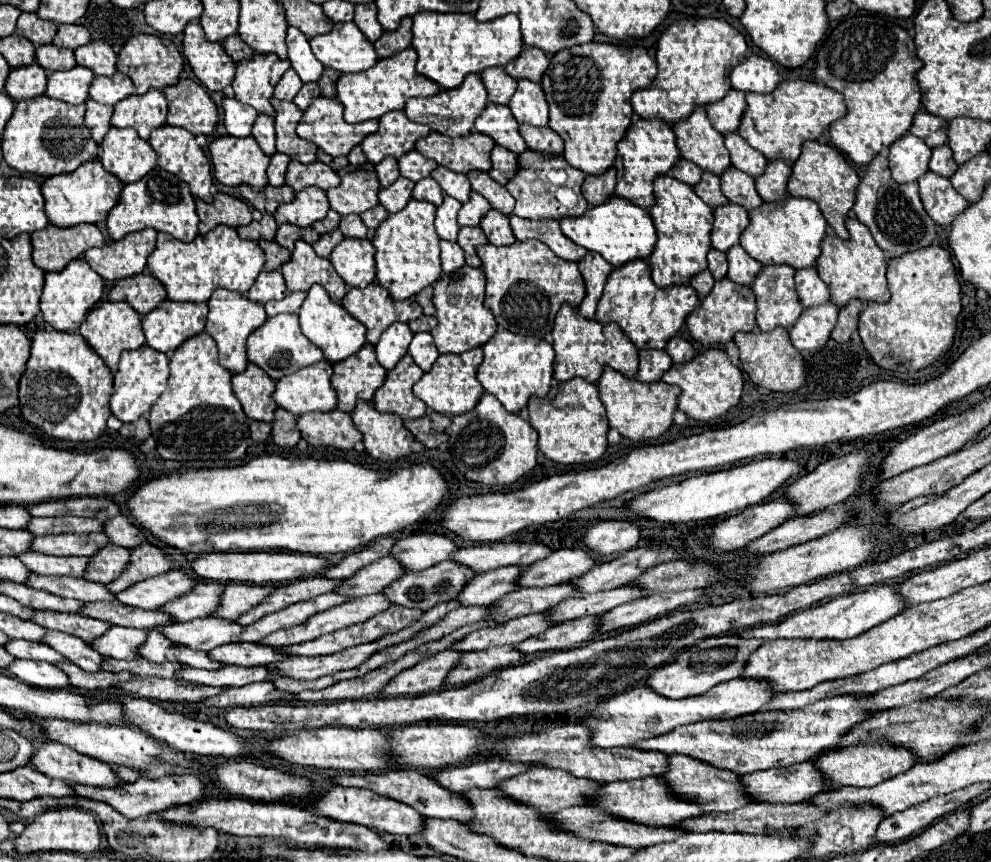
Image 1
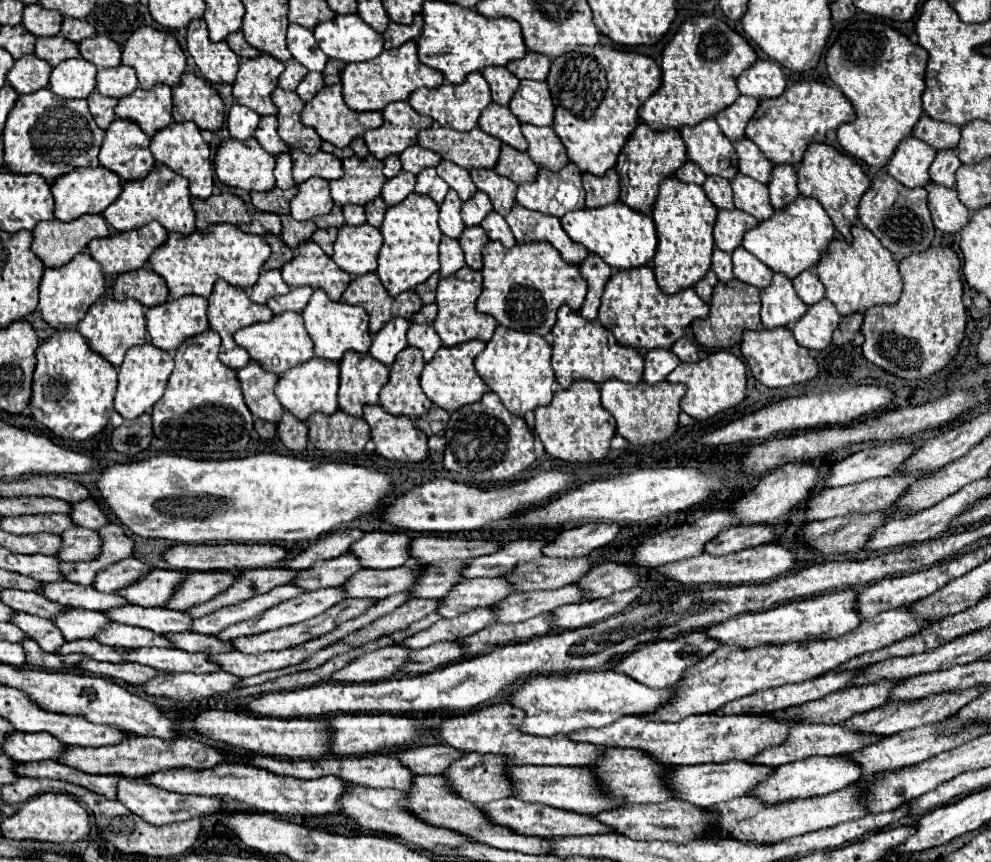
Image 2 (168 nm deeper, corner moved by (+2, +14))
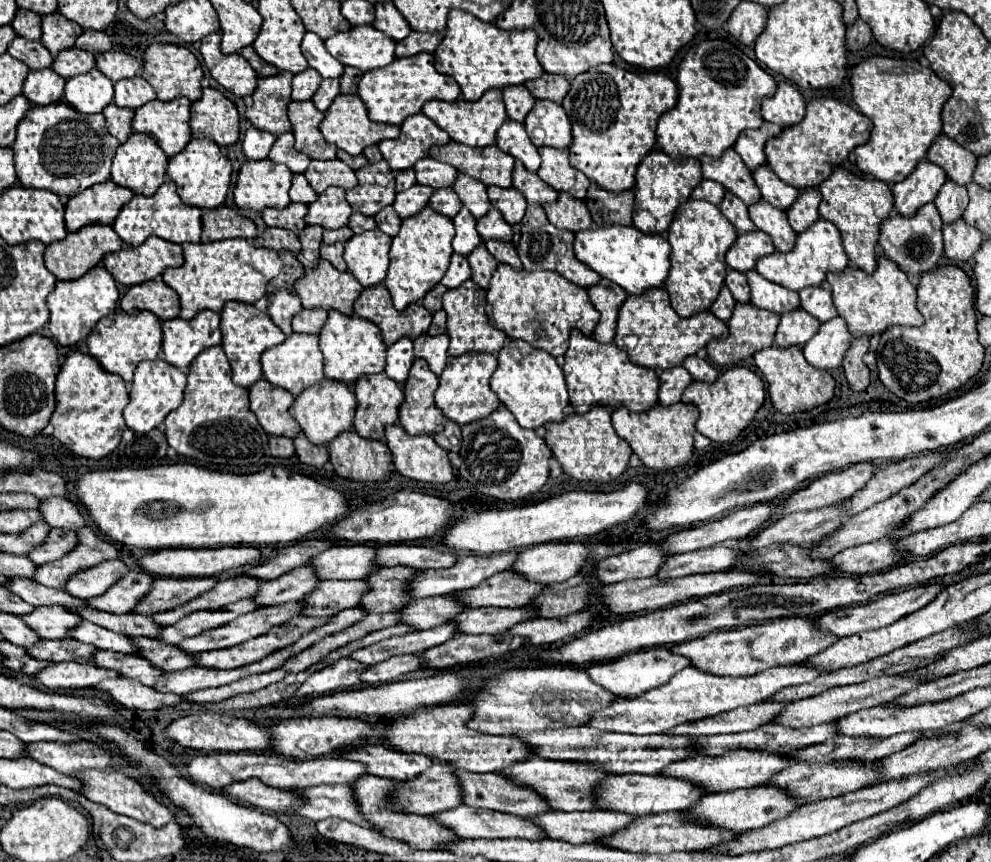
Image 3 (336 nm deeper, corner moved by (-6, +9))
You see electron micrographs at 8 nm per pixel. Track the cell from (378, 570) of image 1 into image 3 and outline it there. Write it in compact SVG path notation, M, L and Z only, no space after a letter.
M297 567L279 579L265 581L265 587L261 589L261 595L255 595L257 603L265 605L279 605L287 601L303 601L309 593L317 589L321 579L315 573L315 567Z

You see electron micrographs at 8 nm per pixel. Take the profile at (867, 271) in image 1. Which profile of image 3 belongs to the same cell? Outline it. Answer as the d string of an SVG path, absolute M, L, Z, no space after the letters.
M885 255L877 257L877 269L873 273L847 267L841 273L827 273L827 283L831 287L835 309L845 319L853 337L871 337L891 325L921 325L921 313L915 307L915 287L909 283L901 267Z

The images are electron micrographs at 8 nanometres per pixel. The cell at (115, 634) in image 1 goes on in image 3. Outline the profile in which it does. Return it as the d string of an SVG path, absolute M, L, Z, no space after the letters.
M35 607L33 613L23 617L29 627L33 627L43 639L67 639L71 631L83 621L81 615L65 611L65 607Z

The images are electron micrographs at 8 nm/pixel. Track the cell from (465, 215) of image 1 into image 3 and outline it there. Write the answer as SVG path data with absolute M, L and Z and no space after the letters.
M491 207L483 217L477 219L477 231L483 241L487 239L501 239L501 241L511 241L511 225L505 223L501 217L501 211Z

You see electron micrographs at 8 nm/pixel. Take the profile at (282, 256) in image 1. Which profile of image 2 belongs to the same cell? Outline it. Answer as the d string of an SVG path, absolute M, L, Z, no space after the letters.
M267 234L265 240L267 240L267 244L271 246L273 252L271 252L271 258L265 262L263 270L275 270L275 268L281 270L287 262L293 260L293 250L281 238L277 238L273 234Z

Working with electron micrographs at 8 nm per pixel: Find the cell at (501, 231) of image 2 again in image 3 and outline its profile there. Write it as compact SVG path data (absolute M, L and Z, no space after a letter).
M489 239L485 241L485 247L489 249L489 253L501 261L501 263L509 263L511 267L517 267L521 269L521 261L519 261L519 255L517 255L517 249L513 243L509 241L499 241L499 239Z

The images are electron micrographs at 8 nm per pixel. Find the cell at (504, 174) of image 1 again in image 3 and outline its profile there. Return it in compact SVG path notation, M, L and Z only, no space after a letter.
M515 161L515 169L513 169L513 187L517 187L529 205L543 205L543 203L551 203L557 199L557 191L553 187L549 187L537 173L527 171L523 167L521 161Z

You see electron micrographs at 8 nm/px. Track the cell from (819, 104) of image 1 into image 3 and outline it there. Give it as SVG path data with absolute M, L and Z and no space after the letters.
M831 97L811 99L805 109L807 113L801 123L783 127L781 135L771 137L765 143L769 167L779 175L779 179L797 189L817 187L825 181L835 165L841 165L857 145L869 139L873 129L873 123L863 113Z

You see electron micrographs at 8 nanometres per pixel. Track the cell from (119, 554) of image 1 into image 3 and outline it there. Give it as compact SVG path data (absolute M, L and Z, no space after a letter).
M51 529L49 539L45 539L45 547L37 547L37 551L31 551L29 557L33 557L33 563L45 565L55 559L61 559L63 555L71 553L77 547L77 535L73 531L65 529Z

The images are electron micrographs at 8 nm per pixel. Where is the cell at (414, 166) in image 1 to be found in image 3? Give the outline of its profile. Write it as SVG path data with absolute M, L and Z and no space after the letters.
M423 157L415 163L415 175L417 175L417 183L421 185L429 185L429 187L451 187L457 175L457 169L453 165L441 163L437 159L431 157Z

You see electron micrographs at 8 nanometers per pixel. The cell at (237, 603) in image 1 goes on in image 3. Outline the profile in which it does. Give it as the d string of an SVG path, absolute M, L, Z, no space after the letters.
M217 577L209 579L155 579L153 591L137 605L137 613L155 615L159 611L171 611L185 605L199 595L211 591L217 585Z

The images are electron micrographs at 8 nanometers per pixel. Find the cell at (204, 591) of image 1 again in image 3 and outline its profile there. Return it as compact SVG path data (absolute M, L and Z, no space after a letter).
M129 571L105 595L89 599L89 607L109 613L133 613L141 599L151 591L155 577L145 571Z

